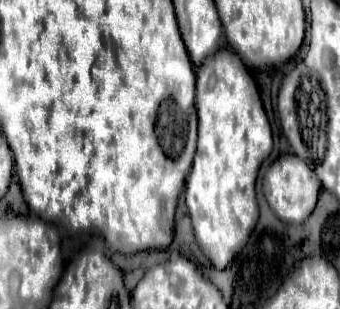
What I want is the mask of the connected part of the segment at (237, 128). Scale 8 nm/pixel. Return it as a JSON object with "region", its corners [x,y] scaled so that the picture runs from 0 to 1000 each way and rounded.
{"region":[[[650,159],[579,223],[585,456],[544,599],[544,657],[574,780],[632,871],[668,871],[691,825],[726,793],[756,728],[750,579],[774,515],[791,508],[803,476],[797,411],[756,275],[703,197],[703,178]]]}

